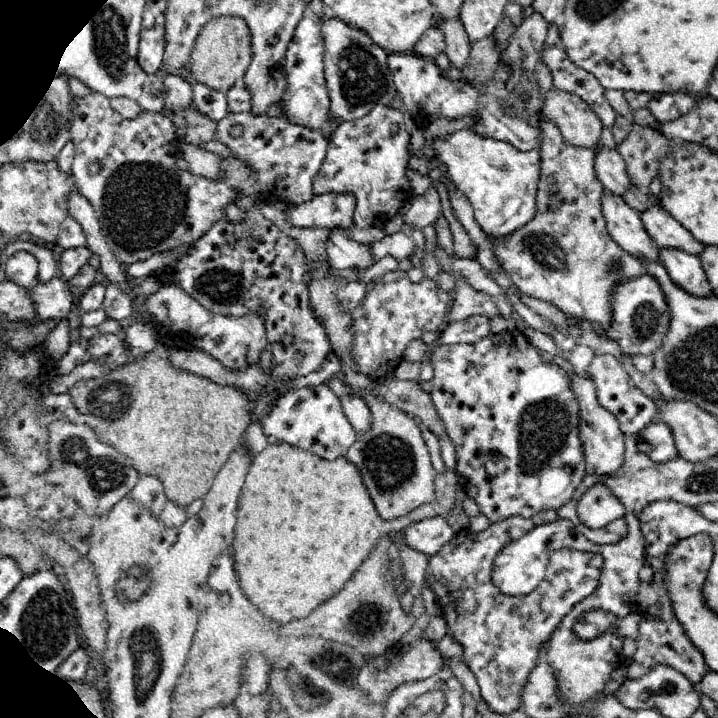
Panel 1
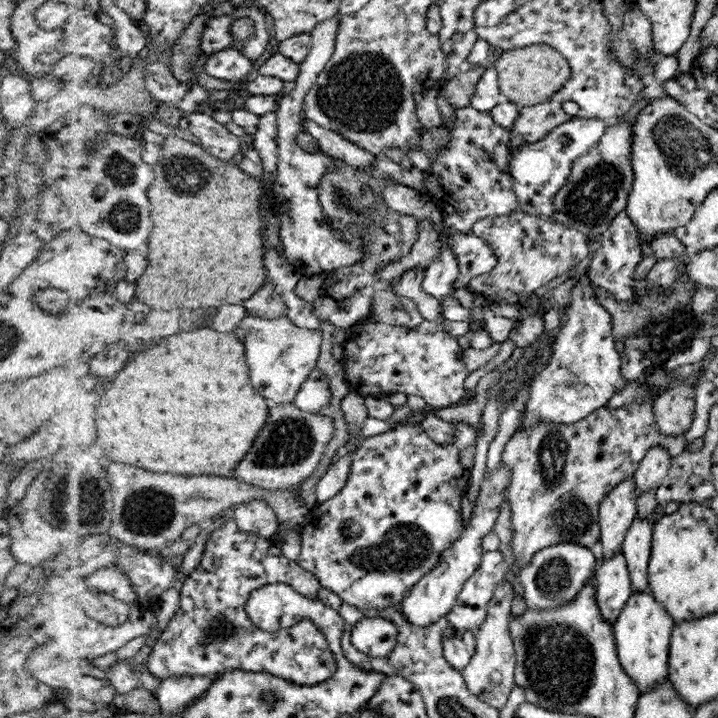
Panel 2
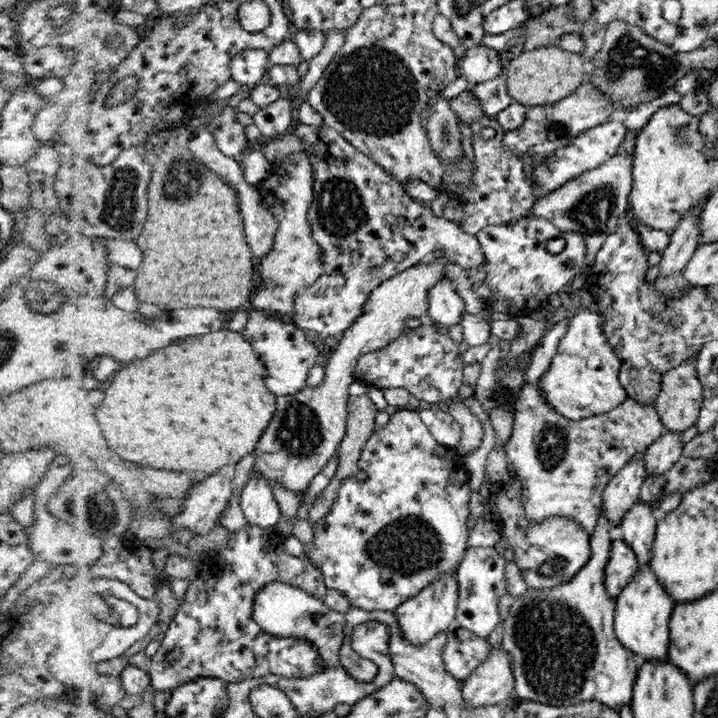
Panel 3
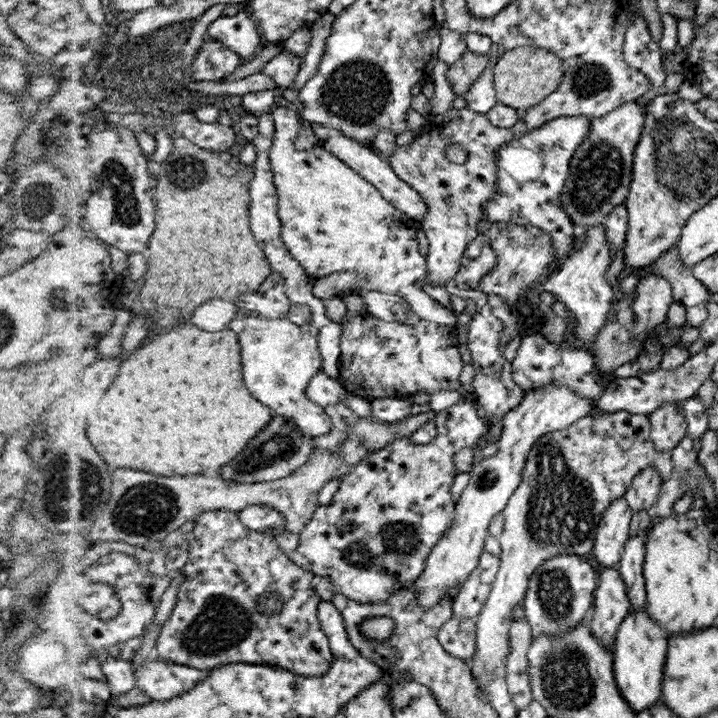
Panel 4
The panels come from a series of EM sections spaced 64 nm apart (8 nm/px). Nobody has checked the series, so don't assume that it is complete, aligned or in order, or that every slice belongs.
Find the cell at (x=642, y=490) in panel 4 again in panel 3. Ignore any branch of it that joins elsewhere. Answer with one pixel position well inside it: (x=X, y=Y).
(x=661, y=458)

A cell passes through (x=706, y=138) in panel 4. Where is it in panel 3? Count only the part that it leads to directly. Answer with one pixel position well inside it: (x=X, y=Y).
(x=672, y=176)

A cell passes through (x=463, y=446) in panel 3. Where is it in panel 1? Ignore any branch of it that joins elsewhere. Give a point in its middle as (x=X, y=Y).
(x=468, y=301)

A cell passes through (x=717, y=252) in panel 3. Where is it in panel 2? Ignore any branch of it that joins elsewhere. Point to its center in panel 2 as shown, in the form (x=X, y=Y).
(x=717, y=269)

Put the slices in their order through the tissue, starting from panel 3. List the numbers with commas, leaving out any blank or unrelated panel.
3, 1, 2, 4

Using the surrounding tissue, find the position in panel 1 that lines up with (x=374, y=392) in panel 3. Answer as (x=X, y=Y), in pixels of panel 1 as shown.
(x=399, y=367)

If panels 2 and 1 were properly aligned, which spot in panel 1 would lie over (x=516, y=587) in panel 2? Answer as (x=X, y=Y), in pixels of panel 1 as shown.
(x=636, y=359)

